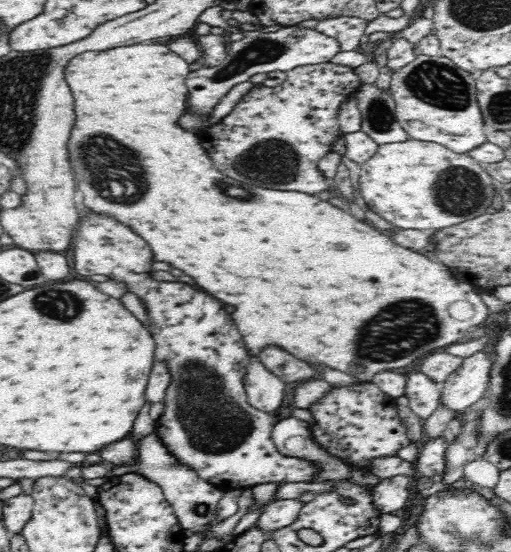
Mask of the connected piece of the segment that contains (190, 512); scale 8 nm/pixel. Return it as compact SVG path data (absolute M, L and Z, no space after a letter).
M151 433L143 441L139 441L137 451L139 453L137 453L135 463L115 467L113 475L122 476L125 473L139 473L139 475L147 477L149 481L157 483L161 487L166 500L173 507L178 522L183 529L194 531L200 529L205 523L209 523L211 519L215 519L217 503L223 497L223 492L212 483L206 482L197 474L197 471L177 461L177 457L161 443L157 433Z

